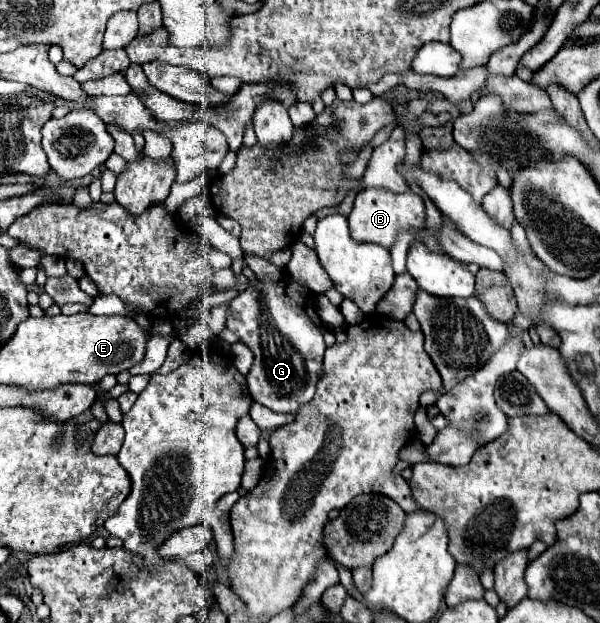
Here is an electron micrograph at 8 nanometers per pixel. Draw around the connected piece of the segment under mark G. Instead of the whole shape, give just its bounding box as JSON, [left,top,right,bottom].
[226,278,326,414]

